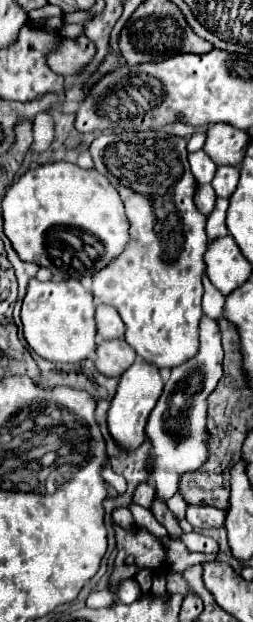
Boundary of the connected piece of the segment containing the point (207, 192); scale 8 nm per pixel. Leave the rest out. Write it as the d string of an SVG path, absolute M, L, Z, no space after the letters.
M210 184L198 186L196 196L194 196L194 202L196 202L198 210L200 210L204 216L210 216L212 208L214 208L214 200L216 200L216 194L214 194L214 190L212 190Z

